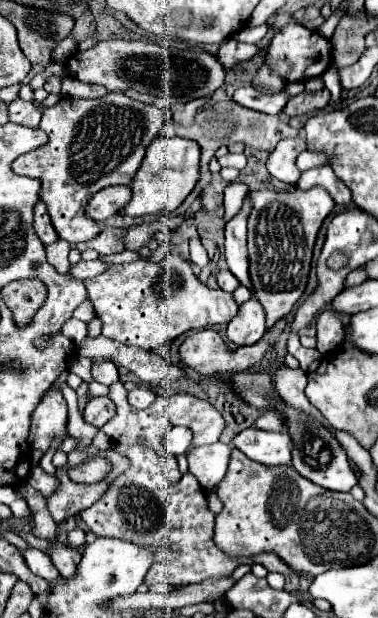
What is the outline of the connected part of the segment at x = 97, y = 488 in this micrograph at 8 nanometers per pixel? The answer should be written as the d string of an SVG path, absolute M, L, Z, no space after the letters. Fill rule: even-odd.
M93 444L87 446L87 448L77 448L75 452L69 452L67 454L67 464L57 468L57 478L59 478L59 488L57 492L51 494L51 498L47 498L47 506L49 506L49 512L53 516L53 520L57 524L65 522L69 516L75 516L79 510L85 510L89 508L91 504L95 504L99 500L99 496L103 496L103 492L107 492L107 488L111 486L111 482L115 480L115 476L123 474L123 470L129 466L127 458L123 460L117 460L117 454L109 448L109 450L97 450ZM85 452L93 452L93 454L103 454L105 458L111 460L113 464L113 472L105 478L103 484L75 484L69 480L69 476L65 474L71 466L79 464L83 458L87 458Z

